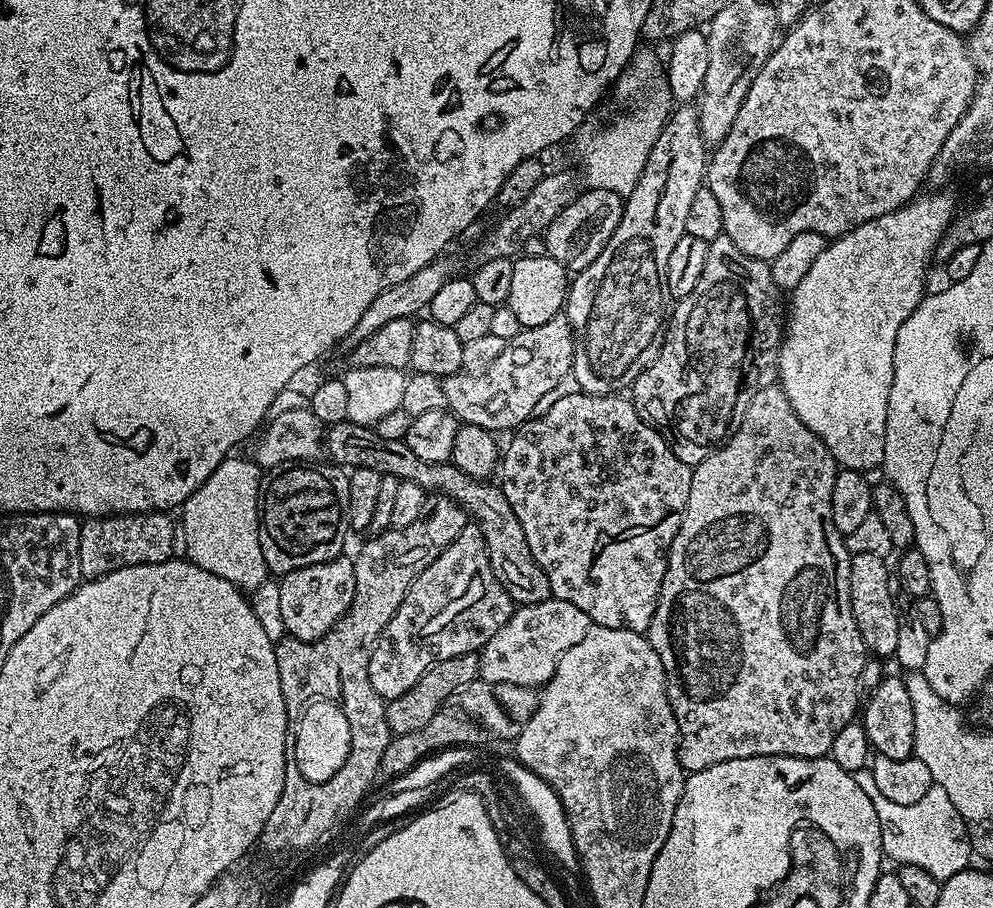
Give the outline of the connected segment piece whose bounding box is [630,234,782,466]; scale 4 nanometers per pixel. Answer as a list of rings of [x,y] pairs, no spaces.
[[[723,234],[718,238],[708,241],[706,263],[702,266],[702,274],[698,278],[698,283],[694,285],[694,290],[690,290],[690,294],[681,296],[675,301],[676,309],[673,312],[671,309],[670,319],[663,329],[662,339],[659,341],[658,351],[656,352],[656,360],[646,370],[642,370],[642,374],[638,374],[636,381],[630,385],[630,399],[635,404],[638,414],[668,443],[670,450],[683,464],[695,466],[702,463],[715,448],[720,447],[728,439],[734,425],[744,417],[744,411],[750,402],[750,398],[756,393],[756,389],[761,387],[763,380],[760,379],[768,371],[773,371],[776,368],[776,360],[780,356],[780,341],[782,339],[780,296],[782,296],[782,292],[774,282],[772,266],[769,261],[747,256],[742,250],[738,250],[738,246],[734,246],[734,242],[730,242],[728,236]]]

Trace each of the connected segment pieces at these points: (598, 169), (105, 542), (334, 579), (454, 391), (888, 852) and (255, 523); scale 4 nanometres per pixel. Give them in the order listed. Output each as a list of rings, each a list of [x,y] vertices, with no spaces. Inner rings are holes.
[[[644,50],[637,51],[630,67],[616,81],[615,91],[624,100],[636,100],[632,104],[632,109],[629,112],[622,113],[621,116],[614,117],[605,128],[596,128],[593,132],[581,131],[575,141],[575,143],[577,142],[576,156],[580,159],[581,166],[584,167],[584,176],[589,180],[587,183],[591,187],[605,188],[611,192],[617,192],[621,198],[626,198],[632,193],[634,186],[638,186],[638,178],[642,178],[646,158],[650,158],[650,150],[654,146],[654,142],[658,142],[658,134],[664,129],[664,122],[670,115],[668,104],[673,103],[673,98],[668,89],[667,79],[662,75],[661,69],[660,72],[656,69],[655,54],[644,52]]]
[[[129,512],[127,516],[93,516],[80,526],[78,566],[84,580],[97,580],[126,566],[157,564],[173,559],[178,528],[168,512]]]
[[[341,554],[334,557],[333,560],[302,566],[281,575],[278,583],[281,590],[279,605],[282,606],[285,633],[294,640],[317,640],[326,635],[342,619],[354,598],[354,560],[351,555]]]
[[[567,315],[550,318],[550,322],[542,322],[542,326],[521,328],[516,337],[505,343],[502,354],[498,354],[486,370],[473,373],[461,370],[453,376],[443,377],[447,409],[461,425],[484,427],[493,434],[515,430],[532,419],[532,411],[542,394],[554,390],[560,377],[571,373],[576,351],[578,345]]]
[[[933,785],[926,794],[914,804],[900,804],[892,799],[892,808],[896,812],[888,812],[888,828],[884,828],[884,816],[879,816],[880,808],[875,810],[878,815],[881,853],[897,865],[916,865],[932,874],[938,881],[946,881],[954,874],[960,873],[971,865],[974,858],[972,843],[969,840],[969,832],[961,814],[954,807],[954,802],[947,797],[946,790]]]
[[[255,459],[224,460],[194,494],[184,501],[178,516],[182,533],[182,552],[193,564],[226,578],[236,588],[255,590],[269,579],[270,573],[262,556],[260,509],[262,469]]]

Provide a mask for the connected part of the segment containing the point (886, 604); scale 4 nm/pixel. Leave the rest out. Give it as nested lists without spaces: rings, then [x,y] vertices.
[[[858,554],[857,556],[852,556],[852,561],[850,562],[850,606],[852,607],[852,613],[854,614],[854,622],[858,626],[858,634],[862,634],[862,642],[864,643],[865,649],[869,653],[872,652],[876,656],[888,656],[888,658],[895,657],[896,651],[898,650],[898,626],[900,625],[900,608],[898,604],[892,601],[892,584],[894,588],[894,580],[890,575],[890,564],[889,561],[883,556],[878,554]]]

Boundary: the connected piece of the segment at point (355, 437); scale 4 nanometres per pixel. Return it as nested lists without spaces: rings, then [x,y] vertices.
[[[349,419],[340,424],[333,424],[327,429],[324,447],[327,459],[337,466],[378,470],[381,476],[396,476],[400,481],[418,482],[418,486],[422,486],[429,493],[448,496],[456,501],[482,530],[491,570],[513,603],[523,606],[551,599],[550,580],[530,553],[522,522],[518,522],[503,487],[496,485],[495,488],[492,482],[470,477],[451,462],[422,462],[422,458],[418,458],[418,454],[414,454],[414,450],[410,450],[410,446],[403,439],[395,440],[392,436],[380,437],[371,427],[354,424]]]

